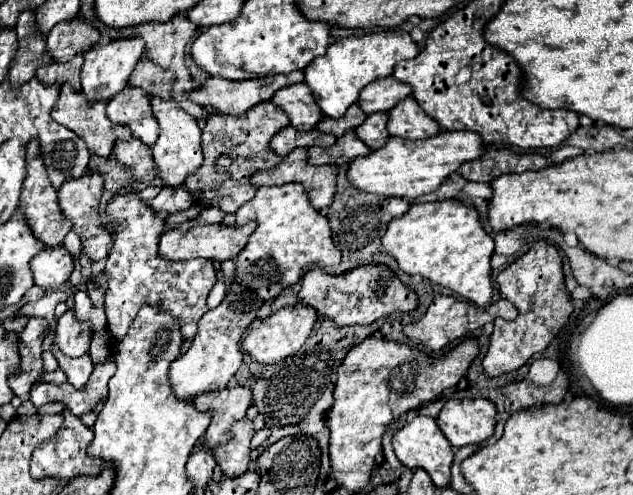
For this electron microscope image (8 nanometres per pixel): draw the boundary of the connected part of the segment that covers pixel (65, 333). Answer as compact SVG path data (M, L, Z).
M68 310L64 316L58 318L54 344L62 354L66 354L66 356L78 356L80 354L82 356L84 352L88 352L90 338L92 338L92 334L90 334L88 326L78 324L72 310Z

